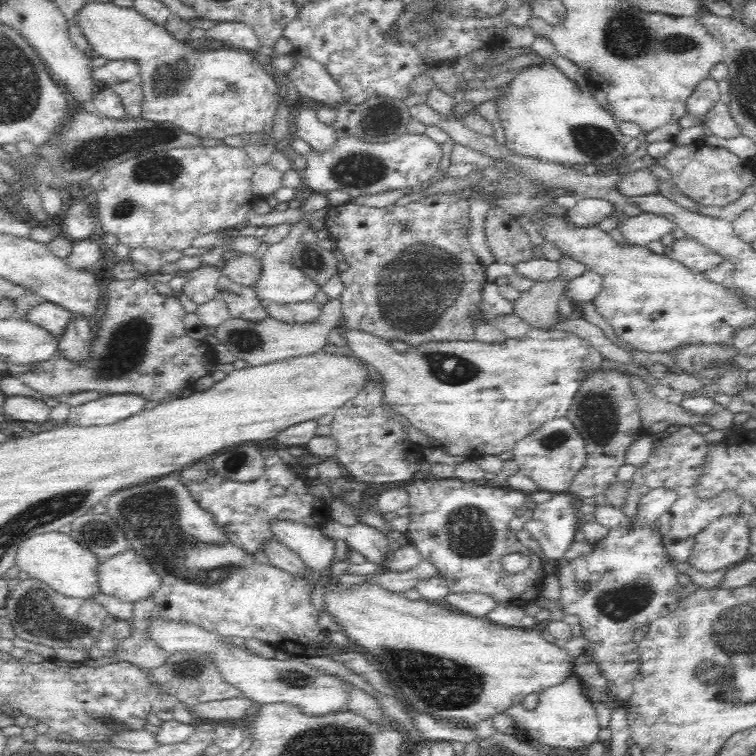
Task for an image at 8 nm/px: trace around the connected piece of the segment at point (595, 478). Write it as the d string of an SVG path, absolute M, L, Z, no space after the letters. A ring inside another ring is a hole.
M596 372L582 383L578 395L568 411L567 419L585 439L587 459L582 470L574 477L569 492L580 499L593 501L598 494L605 494L614 483L619 482L616 472L625 462L626 451L644 432L640 428L639 404L628 389L628 379L622 373Z

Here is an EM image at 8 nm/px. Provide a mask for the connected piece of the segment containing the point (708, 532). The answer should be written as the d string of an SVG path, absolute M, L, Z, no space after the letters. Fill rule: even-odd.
M742 513L736 517L726 515L717 518L711 522L710 526L696 535L690 556L688 556L688 565L696 572L716 572L717 570L728 570L743 563L750 557L748 548L750 546L750 542L748 542L750 530L747 516Z

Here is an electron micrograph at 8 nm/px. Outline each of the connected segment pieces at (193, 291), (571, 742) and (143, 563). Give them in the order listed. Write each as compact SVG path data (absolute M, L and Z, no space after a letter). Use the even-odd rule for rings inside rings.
M202 264L200 268L189 271L188 281L181 292L196 304L203 304L212 296L218 295L216 280L220 275L222 275L220 265L209 266Z
M576 676L566 678L562 684L550 686L539 693L539 702L534 710L526 710L522 704L512 705L504 713L512 716L522 730L528 732L538 743L554 748L554 751L573 753L599 741L600 724L591 700L583 693L582 682Z
M130 548L98 559L96 577L100 593L131 603L153 596L160 585L147 558Z

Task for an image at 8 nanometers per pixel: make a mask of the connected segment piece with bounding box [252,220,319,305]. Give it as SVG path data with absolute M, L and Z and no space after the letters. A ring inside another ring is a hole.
M302 221L290 225L290 232L284 240L273 243L264 252L261 260L260 276L252 284L258 300L266 305L291 305L312 301L319 288L314 281L310 281L300 269L293 266L293 252L301 241L302 235L308 230L309 221Z

